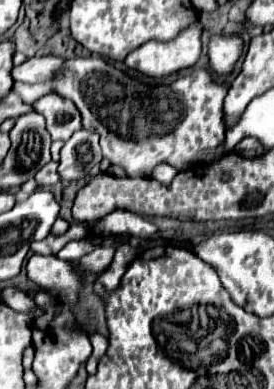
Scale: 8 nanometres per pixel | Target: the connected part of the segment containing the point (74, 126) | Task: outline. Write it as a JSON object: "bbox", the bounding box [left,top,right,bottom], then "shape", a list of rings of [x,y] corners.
{"bbox":[32,92,82,142],"shape":[[[50,92],[42,98],[38,98],[32,104],[32,108],[46,118],[46,128],[48,128],[52,140],[66,142],[76,130],[82,128],[80,112],[78,112],[76,104],[64,96],[58,96],[56,92]]]}

